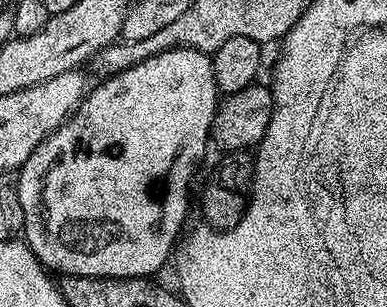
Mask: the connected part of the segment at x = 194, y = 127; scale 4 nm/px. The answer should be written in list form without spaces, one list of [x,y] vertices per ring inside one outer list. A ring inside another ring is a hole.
[[[172,48],[163,54],[155,54],[139,66],[131,66],[119,74],[102,79],[97,89],[90,91],[74,110],[68,120],[61,125],[27,158],[27,162],[16,173],[19,206],[23,206],[24,243],[36,254],[46,269],[66,276],[109,276],[113,280],[126,280],[143,276],[152,277],[165,263],[170,263],[178,243],[177,235],[185,224],[185,215],[189,212],[189,187],[193,184],[193,175],[197,172],[197,163],[205,156],[205,147],[210,147],[213,119],[217,113],[219,93],[213,61],[210,53],[190,48]]]

